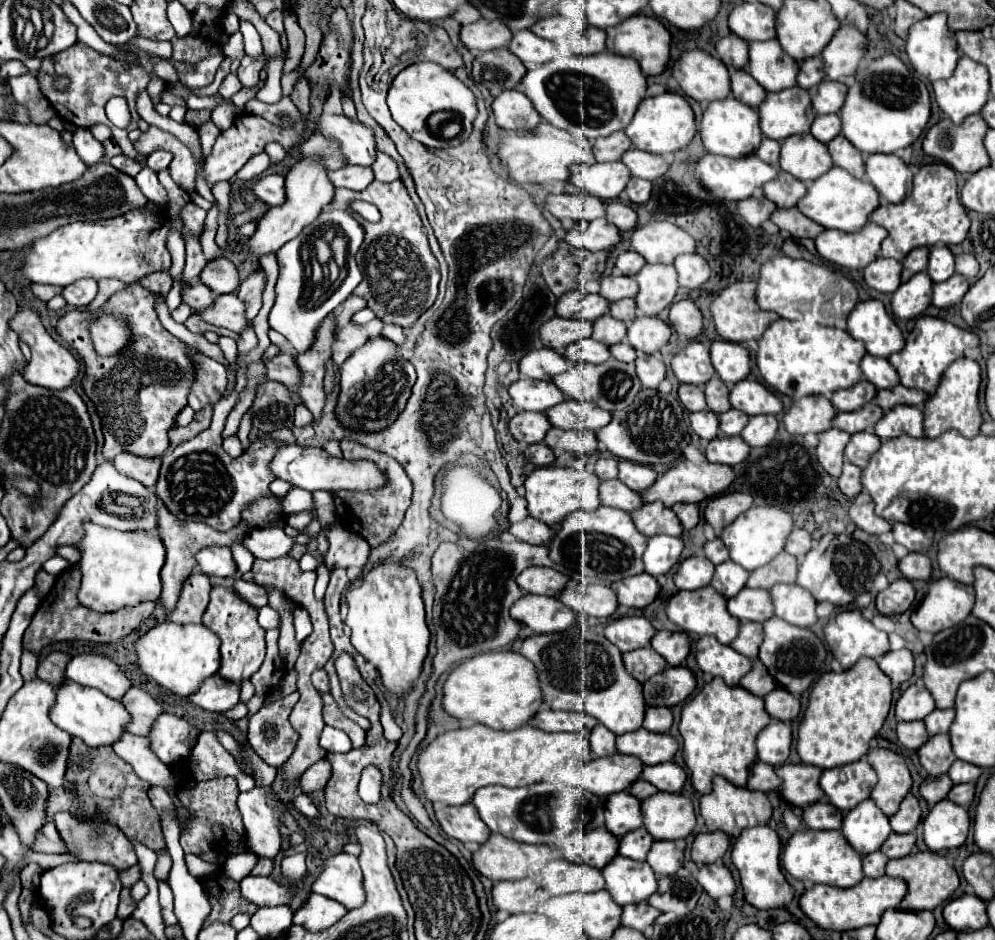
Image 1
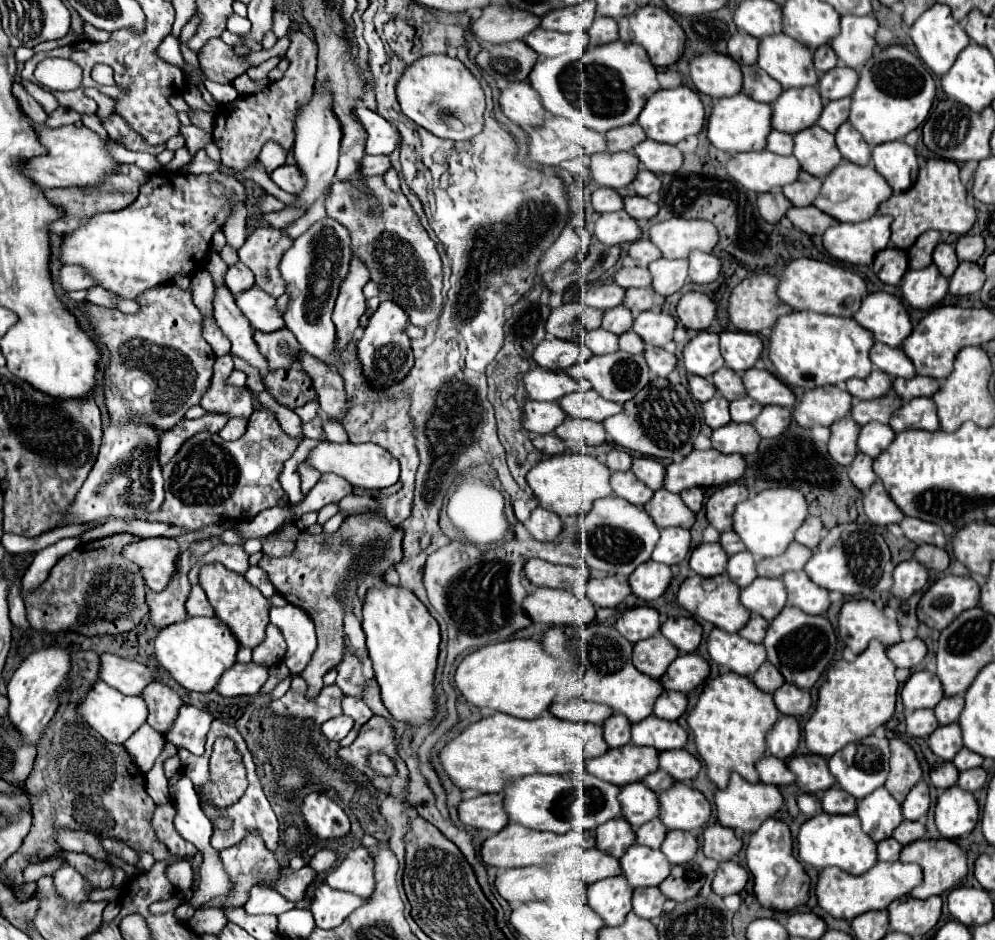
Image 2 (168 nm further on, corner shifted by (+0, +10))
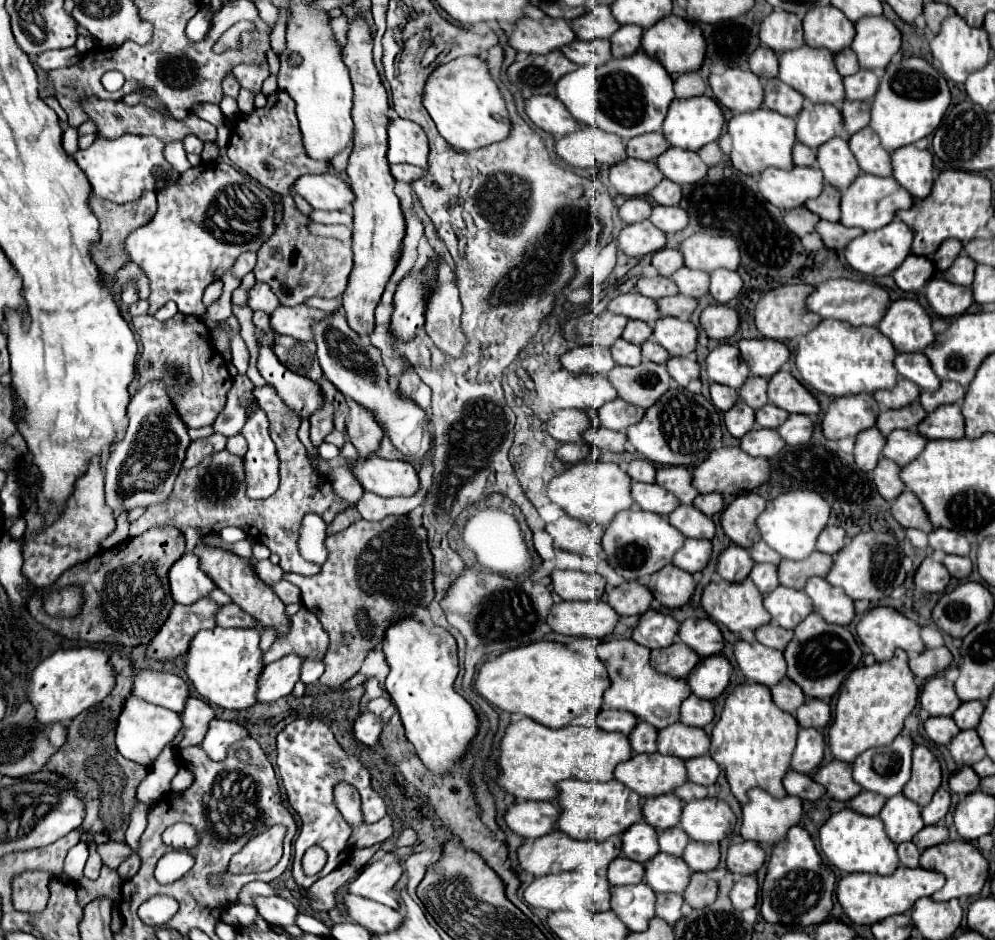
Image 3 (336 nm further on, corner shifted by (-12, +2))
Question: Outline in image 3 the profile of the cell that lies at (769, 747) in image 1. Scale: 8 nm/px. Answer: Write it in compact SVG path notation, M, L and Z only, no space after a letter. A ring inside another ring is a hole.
M801 728L797 736L797 746L791 756L791 768L801 774L811 774L823 758L823 748L825 740L821 730Z

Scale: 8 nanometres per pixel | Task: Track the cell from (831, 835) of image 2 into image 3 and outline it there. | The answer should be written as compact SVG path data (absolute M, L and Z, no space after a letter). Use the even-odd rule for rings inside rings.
M849 808L833 814L819 830L821 852L825 854L827 862L837 870L849 872L869 872L869 874L891 874L899 866L899 858L895 852L895 844L885 836L883 822L875 816L863 816Z

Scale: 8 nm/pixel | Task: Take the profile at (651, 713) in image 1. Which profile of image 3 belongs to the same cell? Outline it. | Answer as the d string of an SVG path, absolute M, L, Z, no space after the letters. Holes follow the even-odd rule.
M691 694L683 700L681 712L679 712L679 722L687 724L687 726L703 728L711 720L713 720L713 704L709 700L697 698L695 694Z

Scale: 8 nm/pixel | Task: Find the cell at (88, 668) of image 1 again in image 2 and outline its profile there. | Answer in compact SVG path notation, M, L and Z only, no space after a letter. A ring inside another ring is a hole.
M101 654L99 678L109 686L117 688L121 694L141 696L143 690L155 682L153 670L141 662L119 658L115 654Z

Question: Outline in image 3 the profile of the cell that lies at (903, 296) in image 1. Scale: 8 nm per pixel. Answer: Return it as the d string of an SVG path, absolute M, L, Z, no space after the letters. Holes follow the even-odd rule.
M935 276L925 286L925 298L937 316L953 318L963 314L969 308L973 294L971 294L971 288L967 286L957 286Z

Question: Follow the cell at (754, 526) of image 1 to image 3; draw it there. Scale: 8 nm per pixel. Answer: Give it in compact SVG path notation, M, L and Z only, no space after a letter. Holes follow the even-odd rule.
M793 490L777 496L773 502L767 504L765 512L757 518L757 528L761 540L767 542L781 558L801 560L815 550L817 536L827 526L827 520L829 520L829 504L821 496L817 496L817 492Z

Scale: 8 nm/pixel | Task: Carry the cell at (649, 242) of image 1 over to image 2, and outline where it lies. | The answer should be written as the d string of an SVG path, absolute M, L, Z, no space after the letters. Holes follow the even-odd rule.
M671 218L651 226L649 240L665 258L687 258L693 250L713 252L719 242L719 232L707 220Z

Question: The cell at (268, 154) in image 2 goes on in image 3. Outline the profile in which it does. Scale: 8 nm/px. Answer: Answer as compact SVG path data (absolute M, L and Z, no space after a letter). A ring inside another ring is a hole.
M283 196L283 220L275 226L273 236L257 252L257 266L253 274L267 282L283 306L297 306L309 296L337 298L347 288L347 278L353 268L353 252L339 240L313 236L307 230L309 218L297 212L293 196Z

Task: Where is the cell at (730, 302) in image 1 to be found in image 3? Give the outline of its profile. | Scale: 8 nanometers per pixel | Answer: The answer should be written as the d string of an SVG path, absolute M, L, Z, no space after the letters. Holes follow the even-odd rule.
M789 284L789 286L779 286L769 290L755 306L755 326L761 332L761 336L785 342L809 332L821 320L821 316L815 316L805 308L805 298L809 292L811 286L803 286L803 284Z

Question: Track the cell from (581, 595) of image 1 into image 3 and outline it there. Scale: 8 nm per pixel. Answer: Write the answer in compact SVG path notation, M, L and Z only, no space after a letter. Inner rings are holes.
M623 582L615 590L607 594L609 606L619 614L619 616L635 616L647 612L653 596L649 588L637 584L637 582Z

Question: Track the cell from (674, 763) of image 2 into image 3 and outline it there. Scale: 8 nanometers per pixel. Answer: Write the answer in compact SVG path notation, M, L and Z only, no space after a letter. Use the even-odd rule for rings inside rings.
M707 754L685 760L685 768L687 768L687 780L693 784L701 784L701 786L713 786L719 776L717 762L713 762L711 756Z

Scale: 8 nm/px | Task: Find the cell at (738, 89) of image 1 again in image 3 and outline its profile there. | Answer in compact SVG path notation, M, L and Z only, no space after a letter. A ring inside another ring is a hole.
M777 78L763 80L763 88L765 88L763 106L767 106L769 110L775 110L775 112L779 112L783 116L791 116L791 118L795 118L801 112L805 98L795 88L781 84L781 80L777 80Z

